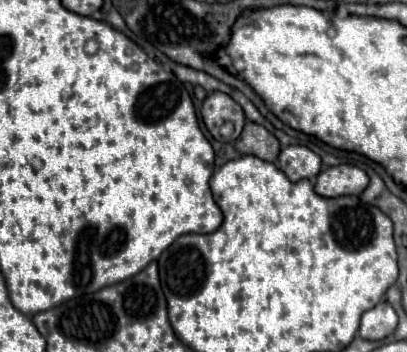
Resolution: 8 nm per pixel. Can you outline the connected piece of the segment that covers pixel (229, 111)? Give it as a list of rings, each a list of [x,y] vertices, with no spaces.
[[[212,93],[212,95],[208,95],[204,99],[204,103],[202,103],[202,119],[204,119],[206,129],[218,141],[222,141],[222,137],[218,133],[218,123],[220,121],[232,121],[234,123],[232,139],[236,139],[240,135],[240,131],[244,127],[244,121],[246,121],[242,107],[232,97],[228,97],[226,93]]]

